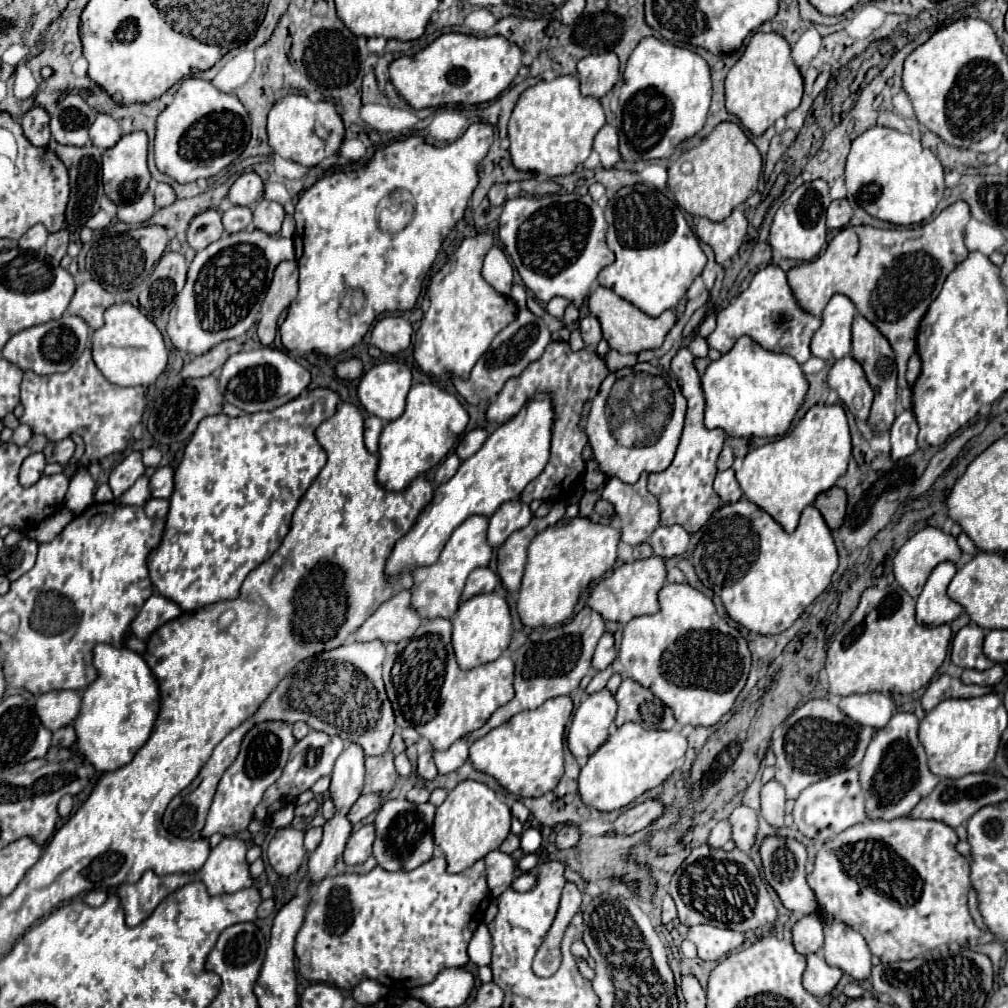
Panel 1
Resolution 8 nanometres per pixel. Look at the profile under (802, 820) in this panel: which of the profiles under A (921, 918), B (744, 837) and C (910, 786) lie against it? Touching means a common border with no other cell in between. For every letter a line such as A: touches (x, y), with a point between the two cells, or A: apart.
A: touches (844, 830)
B: apart
C: touches (862, 792)

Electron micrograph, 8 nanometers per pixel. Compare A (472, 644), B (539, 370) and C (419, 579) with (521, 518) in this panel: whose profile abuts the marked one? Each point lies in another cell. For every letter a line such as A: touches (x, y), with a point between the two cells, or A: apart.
A: apart
B: touches (524, 501)
C: touches (486, 535)

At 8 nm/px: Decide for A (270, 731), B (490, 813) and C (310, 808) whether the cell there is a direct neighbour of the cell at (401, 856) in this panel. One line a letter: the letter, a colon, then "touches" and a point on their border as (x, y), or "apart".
A: apart
B: touches (431, 829)
C: apart

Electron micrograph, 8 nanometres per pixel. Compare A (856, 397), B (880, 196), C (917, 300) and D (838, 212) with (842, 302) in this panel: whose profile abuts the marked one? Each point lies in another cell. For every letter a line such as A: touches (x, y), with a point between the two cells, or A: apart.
A: touches (842, 357)
B: apart
C: touches (846, 296)
D: apart

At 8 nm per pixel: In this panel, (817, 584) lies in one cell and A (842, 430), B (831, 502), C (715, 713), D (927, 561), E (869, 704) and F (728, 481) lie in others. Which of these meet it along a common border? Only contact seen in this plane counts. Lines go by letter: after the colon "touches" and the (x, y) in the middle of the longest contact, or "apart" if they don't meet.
A: touches (774, 518)
B: touches (822, 516)
C: touches (733, 623)
D: apart
E: apart
F: touches (734, 502)

